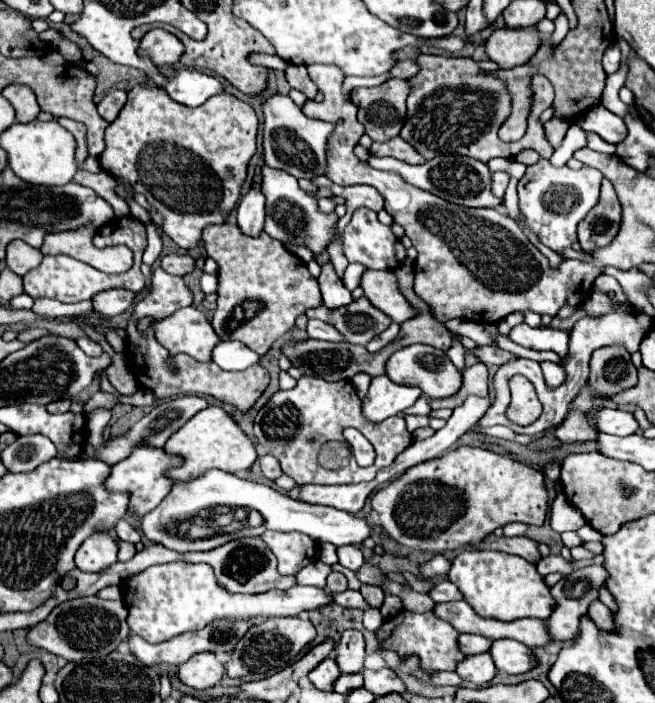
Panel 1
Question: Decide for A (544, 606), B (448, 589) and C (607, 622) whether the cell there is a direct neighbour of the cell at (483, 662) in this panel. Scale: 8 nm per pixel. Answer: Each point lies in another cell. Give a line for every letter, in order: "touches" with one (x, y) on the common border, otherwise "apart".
A: apart
B: apart
C: apart

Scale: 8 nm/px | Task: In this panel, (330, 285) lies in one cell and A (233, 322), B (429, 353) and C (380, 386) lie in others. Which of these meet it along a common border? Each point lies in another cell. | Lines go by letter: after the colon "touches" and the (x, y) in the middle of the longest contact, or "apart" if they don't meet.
A: touches (320, 291)
B: apart
C: apart

